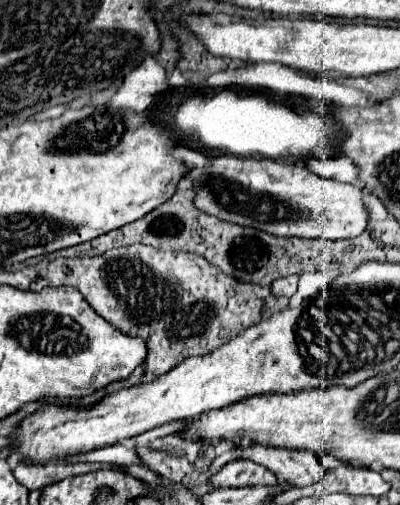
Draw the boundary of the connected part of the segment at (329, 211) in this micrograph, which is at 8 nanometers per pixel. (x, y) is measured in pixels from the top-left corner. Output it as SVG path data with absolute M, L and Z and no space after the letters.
M217 156L211 158L211 166L191 168L187 176L197 182L195 204L205 214L213 214L233 224L251 226L273 236L327 240L355 238L365 232L369 222L361 188L323 178L309 172L303 164L285 166L279 160Z

